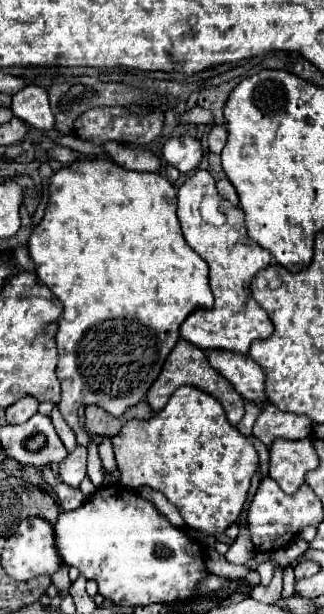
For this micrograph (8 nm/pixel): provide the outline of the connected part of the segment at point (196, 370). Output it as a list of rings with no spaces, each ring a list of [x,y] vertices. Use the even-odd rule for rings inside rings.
[[[180,339],[180,341],[176,343],[176,347],[174,347],[174,351],[168,355],[168,359],[166,359],[166,363],[164,363],[164,367],[162,367],[158,379],[154,381],[154,385],[152,385],[150,391],[148,391],[146,401],[148,401],[148,405],[152,407],[152,411],[154,411],[154,413],[162,411],[162,407],[168,403],[170,395],[172,395],[178,387],[182,387],[182,385],[198,387],[198,389],[206,391],[208,395],[216,397],[216,399],[222,403],[222,407],[224,407],[224,411],[226,411],[226,417],[228,417],[228,421],[230,421],[232,425],[240,423],[240,419],[244,417],[244,399],[242,399],[242,395],[240,395],[218,371],[214,371],[214,369],[210,367],[208,357],[206,357],[206,351],[194,347],[192,343],[188,343],[188,341],[184,341],[184,339]]]

